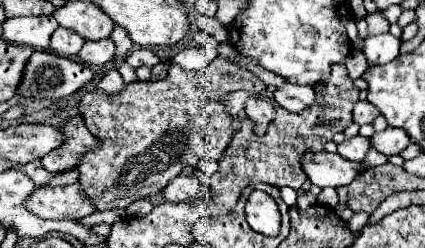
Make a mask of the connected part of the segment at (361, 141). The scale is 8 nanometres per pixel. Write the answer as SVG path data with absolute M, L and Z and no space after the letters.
M355 135L353 139L345 139L345 141L339 145L337 153L339 153L341 157L345 157L345 159L351 159L351 161L363 161L365 155L367 155L367 151L369 151L371 147L373 147L373 145L371 145L371 139L369 139L369 137Z

